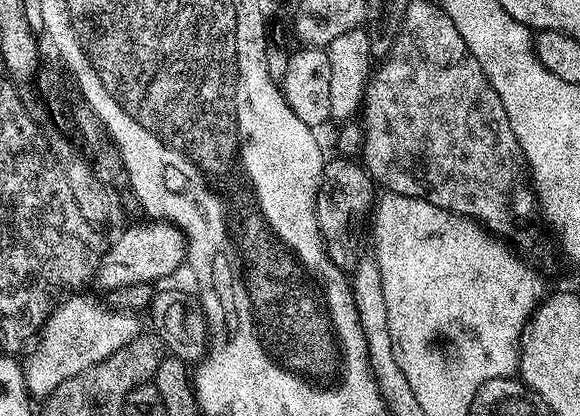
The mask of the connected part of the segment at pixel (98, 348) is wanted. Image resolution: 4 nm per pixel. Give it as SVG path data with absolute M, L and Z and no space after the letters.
M69 295L53 309L35 341L36 353L29 358L28 364L26 360L28 390L33 397L49 396L54 389L62 386L62 382L66 382L66 378L74 378L74 374L90 370L90 366L110 358L110 354L122 350L141 335L141 317L137 313L121 312L101 297L100 301L96 296L76 295Z

